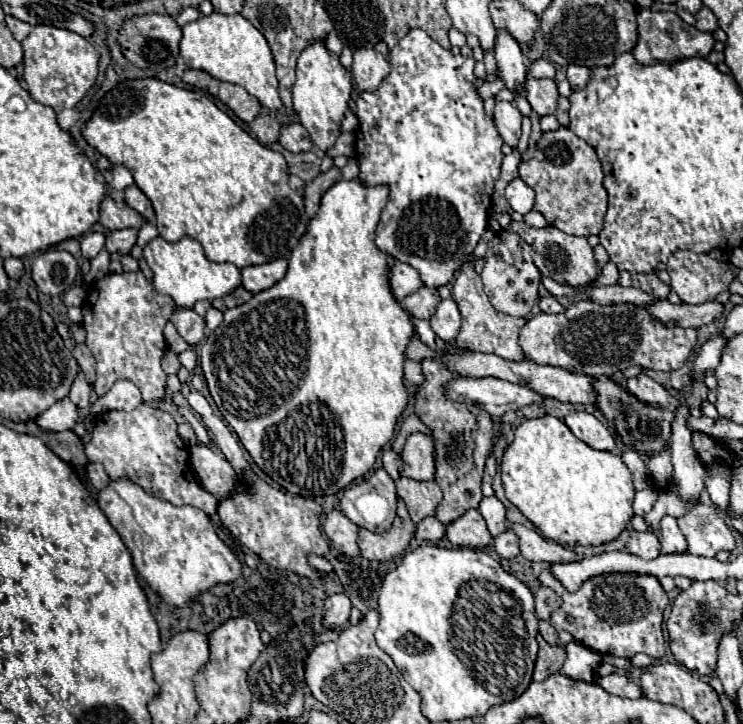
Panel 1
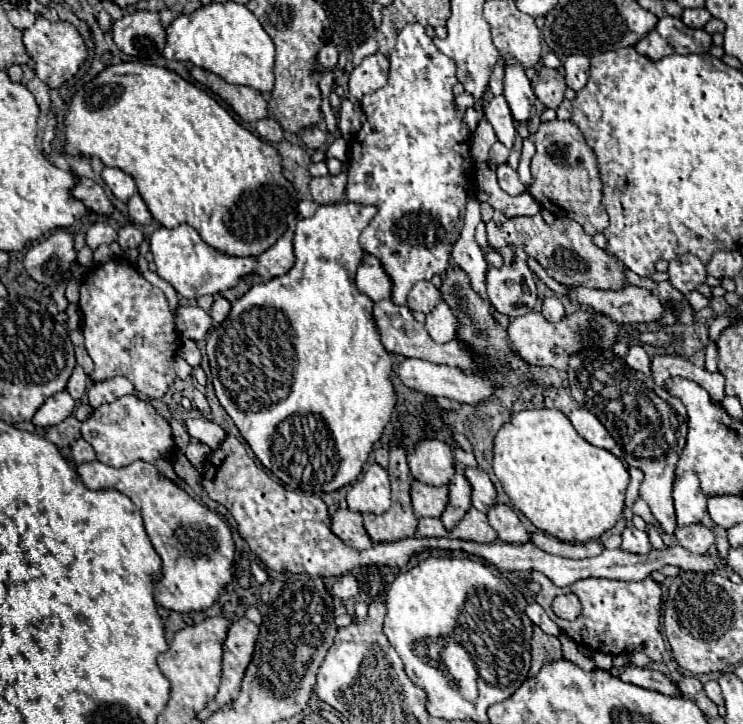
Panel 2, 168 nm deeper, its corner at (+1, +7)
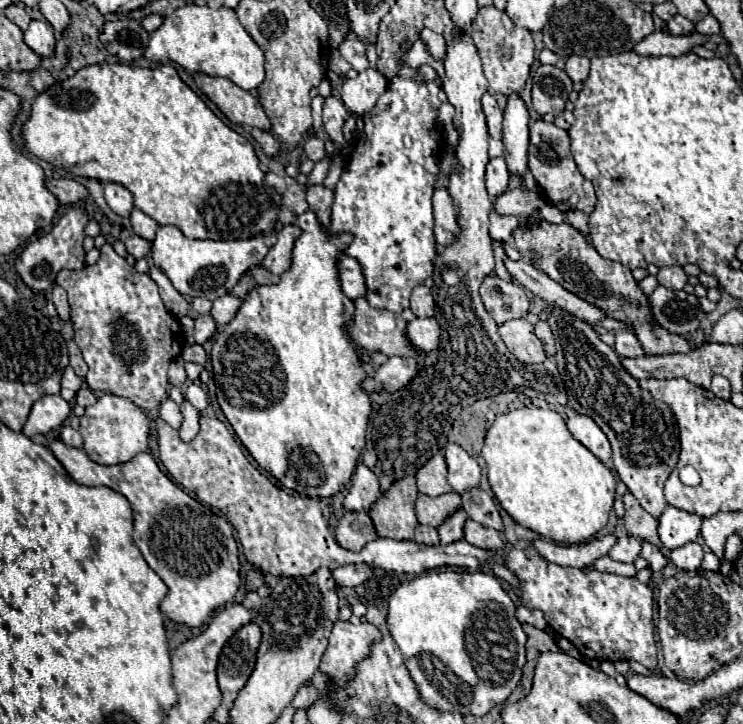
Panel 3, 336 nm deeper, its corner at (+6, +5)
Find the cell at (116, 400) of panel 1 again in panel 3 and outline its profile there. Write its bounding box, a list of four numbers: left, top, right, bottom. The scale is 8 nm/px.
[76,387,98,407]

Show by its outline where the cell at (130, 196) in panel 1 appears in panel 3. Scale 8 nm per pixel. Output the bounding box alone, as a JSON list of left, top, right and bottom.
[130,207,158,241]

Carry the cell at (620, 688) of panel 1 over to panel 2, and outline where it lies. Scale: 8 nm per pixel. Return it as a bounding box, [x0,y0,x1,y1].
[621,665,677,695]

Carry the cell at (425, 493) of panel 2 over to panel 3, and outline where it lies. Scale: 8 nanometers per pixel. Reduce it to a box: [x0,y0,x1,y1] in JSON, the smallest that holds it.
[416,493,460,527]

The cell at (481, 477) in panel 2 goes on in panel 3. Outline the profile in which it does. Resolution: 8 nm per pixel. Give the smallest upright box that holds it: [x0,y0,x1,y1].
[444,445,480,495]

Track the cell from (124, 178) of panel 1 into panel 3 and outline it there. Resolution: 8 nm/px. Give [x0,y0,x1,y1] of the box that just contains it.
[104,183,134,217]

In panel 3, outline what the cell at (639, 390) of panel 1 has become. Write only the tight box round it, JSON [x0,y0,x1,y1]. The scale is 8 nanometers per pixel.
[614,329,644,359]

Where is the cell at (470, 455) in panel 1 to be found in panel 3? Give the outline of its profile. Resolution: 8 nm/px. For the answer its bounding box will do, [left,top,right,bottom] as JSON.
[438,507,468,543]

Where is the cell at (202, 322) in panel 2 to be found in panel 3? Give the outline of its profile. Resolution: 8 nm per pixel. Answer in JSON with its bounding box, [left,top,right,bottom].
[194,315,216,345]

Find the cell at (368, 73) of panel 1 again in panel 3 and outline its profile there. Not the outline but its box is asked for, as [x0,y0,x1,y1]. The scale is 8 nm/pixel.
[340,67,388,115]

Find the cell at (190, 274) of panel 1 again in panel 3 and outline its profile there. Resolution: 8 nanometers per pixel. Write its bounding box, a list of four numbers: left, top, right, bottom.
[152,223,282,301]

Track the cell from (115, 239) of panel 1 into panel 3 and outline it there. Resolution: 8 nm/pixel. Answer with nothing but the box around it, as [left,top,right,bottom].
[124,235,150,259]

